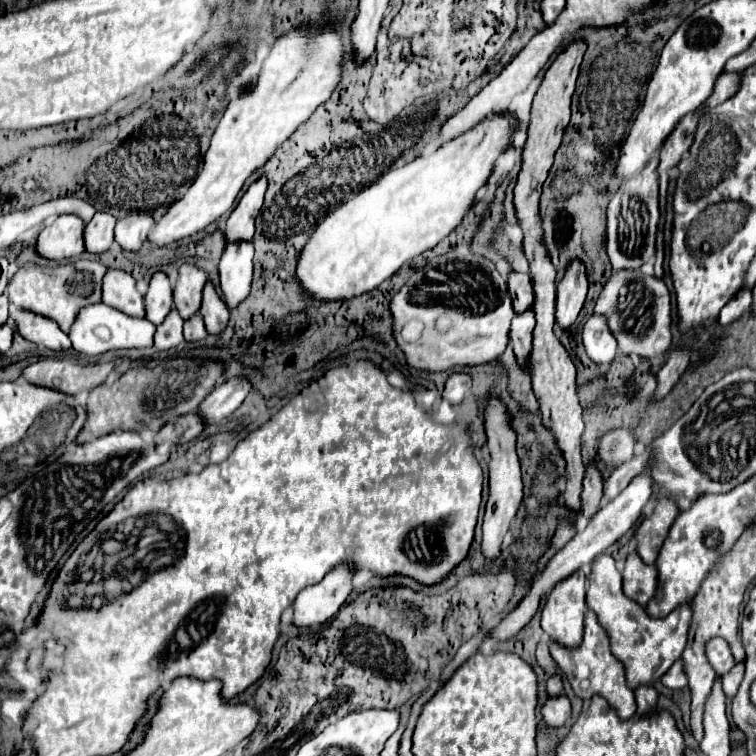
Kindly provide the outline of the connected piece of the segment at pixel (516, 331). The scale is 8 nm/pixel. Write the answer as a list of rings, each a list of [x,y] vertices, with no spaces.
[[[534,311],[516,315],[512,319],[510,329],[510,343],[514,349],[514,355],[518,359],[518,365],[524,373],[528,373],[528,357],[532,349],[532,331],[534,331]]]

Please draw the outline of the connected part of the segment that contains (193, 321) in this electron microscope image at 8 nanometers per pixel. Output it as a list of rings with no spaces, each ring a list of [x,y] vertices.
[[[196,313],[194,317],[190,317],[184,323],[184,337],[186,337],[186,341],[202,341],[206,335],[208,333],[204,329],[204,321],[202,321],[200,313]]]

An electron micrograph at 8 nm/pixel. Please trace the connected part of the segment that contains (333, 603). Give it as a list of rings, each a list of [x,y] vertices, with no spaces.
[[[342,563],[336,565],[320,583],[302,589],[294,601],[294,623],[298,627],[320,627],[334,617],[352,593],[352,577],[354,567]]]

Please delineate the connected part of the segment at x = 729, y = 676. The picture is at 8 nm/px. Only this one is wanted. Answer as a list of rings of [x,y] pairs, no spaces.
[[[737,663],[727,674],[722,676],[723,691],[728,698],[732,699],[737,694],[738,688],[743,679],[744,670],[744,663]]]

